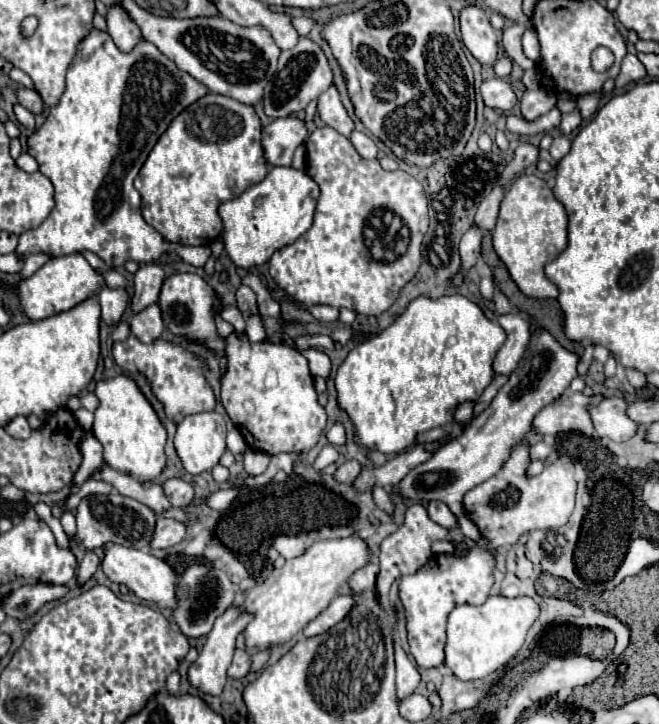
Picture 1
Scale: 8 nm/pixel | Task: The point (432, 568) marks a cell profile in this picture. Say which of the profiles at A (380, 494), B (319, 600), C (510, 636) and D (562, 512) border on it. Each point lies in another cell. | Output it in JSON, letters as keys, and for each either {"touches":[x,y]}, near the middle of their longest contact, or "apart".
{"A":"apart","B":"apart","C":{"touches":[446,624]},"D":{"touches":[486,545]}}

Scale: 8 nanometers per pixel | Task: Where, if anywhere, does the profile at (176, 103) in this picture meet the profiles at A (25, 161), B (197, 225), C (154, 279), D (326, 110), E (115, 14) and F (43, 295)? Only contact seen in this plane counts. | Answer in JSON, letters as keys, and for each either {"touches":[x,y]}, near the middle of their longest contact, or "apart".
{"A":{"touches":[35,159]},"B":{"touches":[139,192]},"C":{"touches":[149,262]},"D":"apart","E":{"touches":[117,45]},"F":{"touches":[67,254]}}

